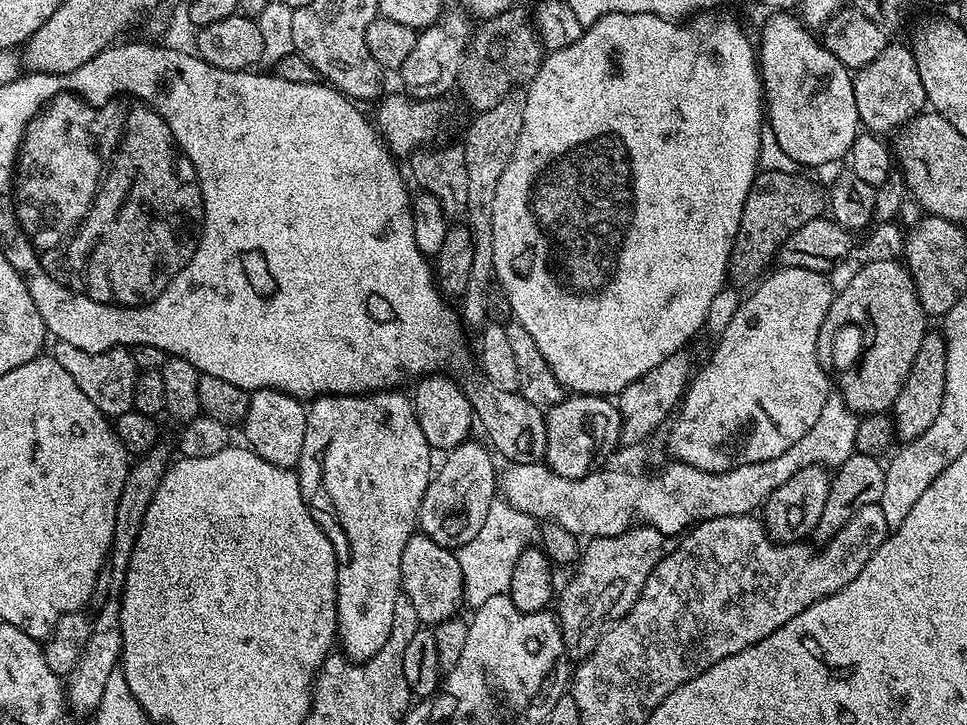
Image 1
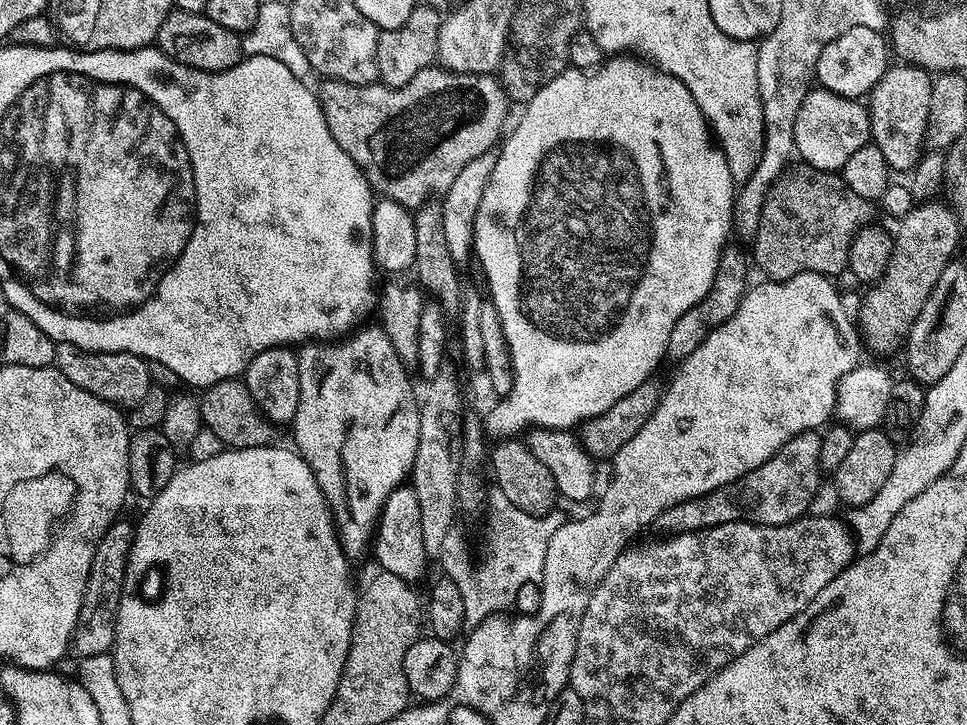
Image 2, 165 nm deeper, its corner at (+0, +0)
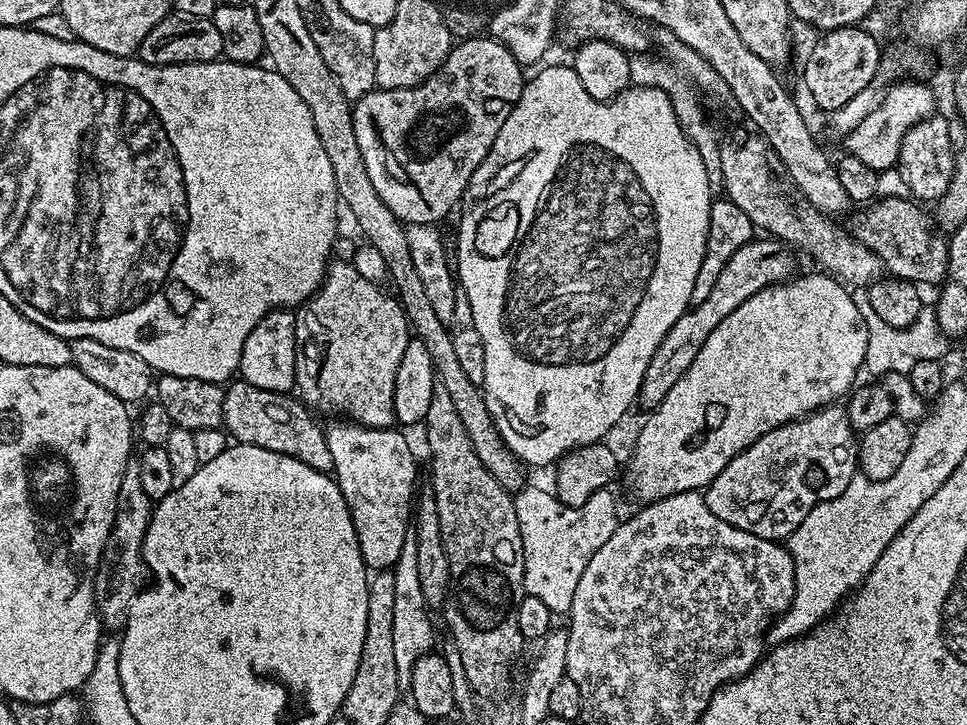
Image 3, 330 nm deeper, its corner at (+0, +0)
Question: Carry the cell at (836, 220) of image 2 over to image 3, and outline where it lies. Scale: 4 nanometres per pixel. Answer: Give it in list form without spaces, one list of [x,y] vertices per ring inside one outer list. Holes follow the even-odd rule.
[[[908,196],[877,199],[863,209],[864,216],[853,222],[850,232],[855,240],[878,254],[885,269],[895,279],[908,280],[917,286],[940,286],[948,279],[948,240],[938,231],[929,213],[927,216],[919,207],[923,208]]]

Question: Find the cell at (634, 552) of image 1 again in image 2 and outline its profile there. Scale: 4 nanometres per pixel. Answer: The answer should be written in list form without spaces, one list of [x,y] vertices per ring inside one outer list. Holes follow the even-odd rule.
[[[816,430],[790,438],[790,442],[786,442],[786,446],[782,446],[782,450],[774,454],[774,458],[762,462],[758,470],[750,470],[750,474],[742,474],[742,478],[726,486],[718,486],[718,490],[710,490],[710,494],[678,502],[673,508],[666,510],[660,515],[659,527],[664,527],[665,533],[675,534],[697,532],[730,522],[789,524],[799,520],[811,509],[808,507],[820,488],[820,438],[821,433]]]

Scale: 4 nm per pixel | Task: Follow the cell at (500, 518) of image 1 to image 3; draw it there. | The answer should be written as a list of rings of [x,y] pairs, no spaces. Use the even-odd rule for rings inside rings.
[[[523,487],[514,497],[522,536],[524,588],[541,599],[553,614],[565,615],[573,604],[574,591],[589,558],[606,544],[620,523],[616,500],[609,489],[600,489],[579,508],[566,506],[553,491]]]

